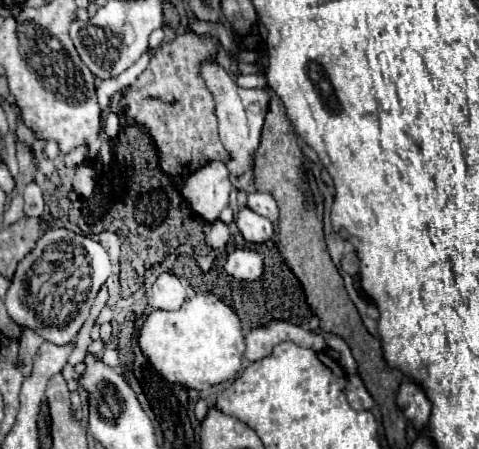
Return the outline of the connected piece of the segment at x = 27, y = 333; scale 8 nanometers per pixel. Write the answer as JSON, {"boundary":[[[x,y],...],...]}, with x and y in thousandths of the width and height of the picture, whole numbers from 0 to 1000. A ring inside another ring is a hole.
{"boundary":[[[46,733],[42,746],[42,795],[50,804],[50,822],[46,831],[54,840],[63,840],[63,822],[67,822],[67,795],[79,782],[79,773],[88,768],[88,751],[79,751],[79,742],[71,742],[71,733]]]}

